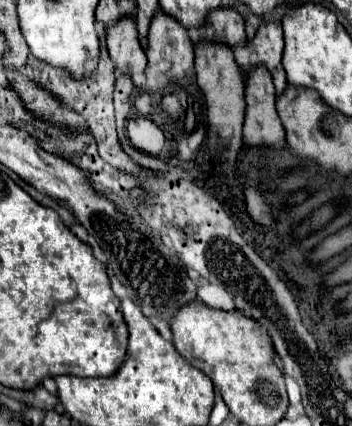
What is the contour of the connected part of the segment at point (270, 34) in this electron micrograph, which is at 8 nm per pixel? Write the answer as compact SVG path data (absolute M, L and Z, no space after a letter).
M281 22L261 24L255 38L247 40L245 44L239 44L239 48L233 48L233 54L243 72L247 72L255 64L265 64L273 76L277 94L283 92L287 78L281 66L281 54L283 54Z

